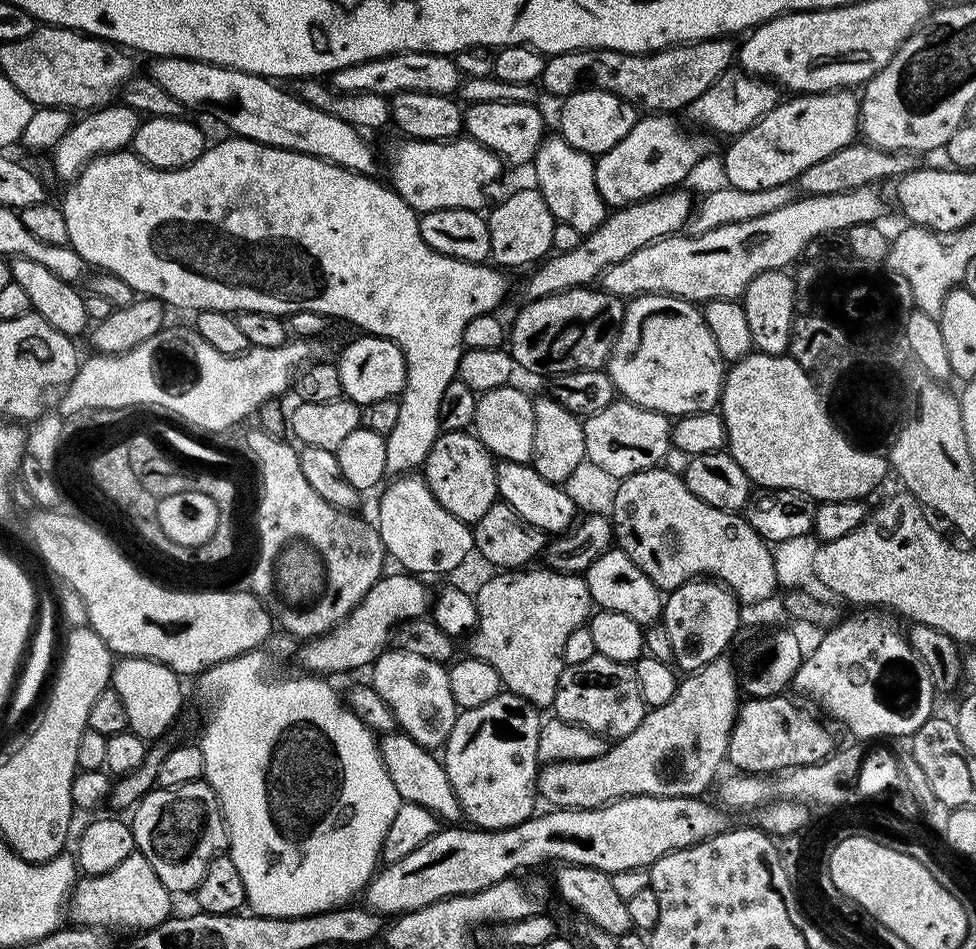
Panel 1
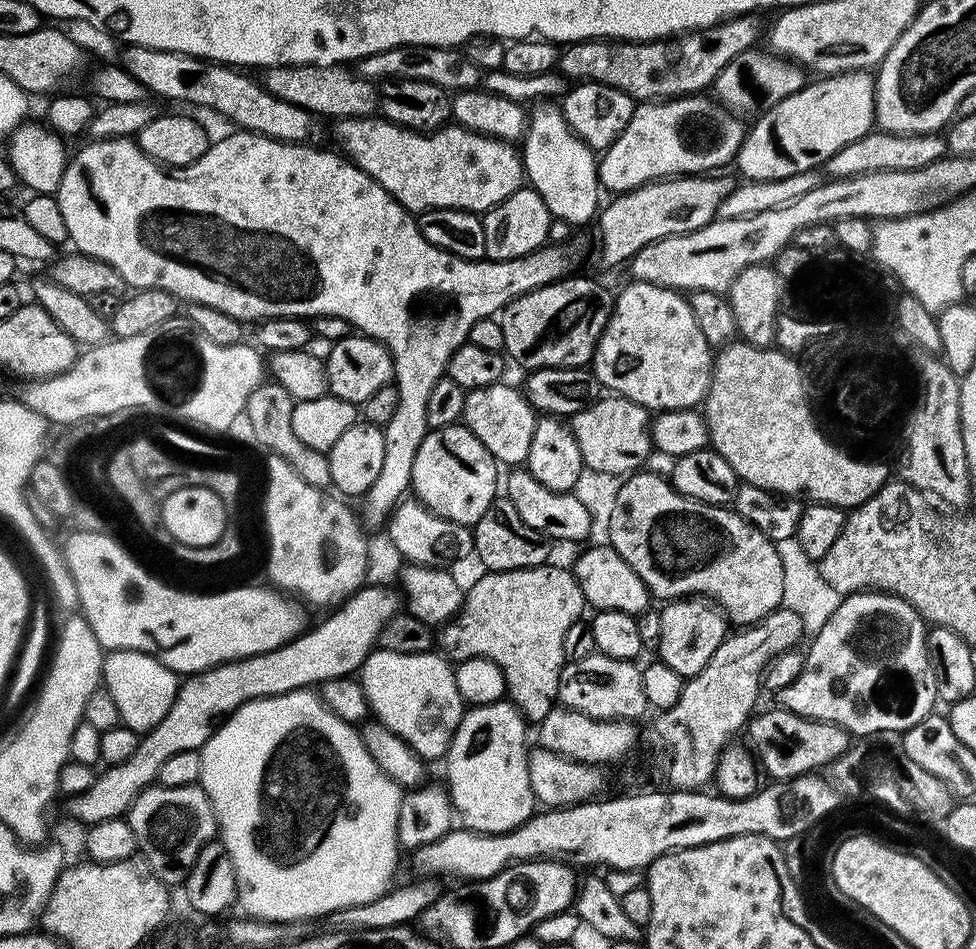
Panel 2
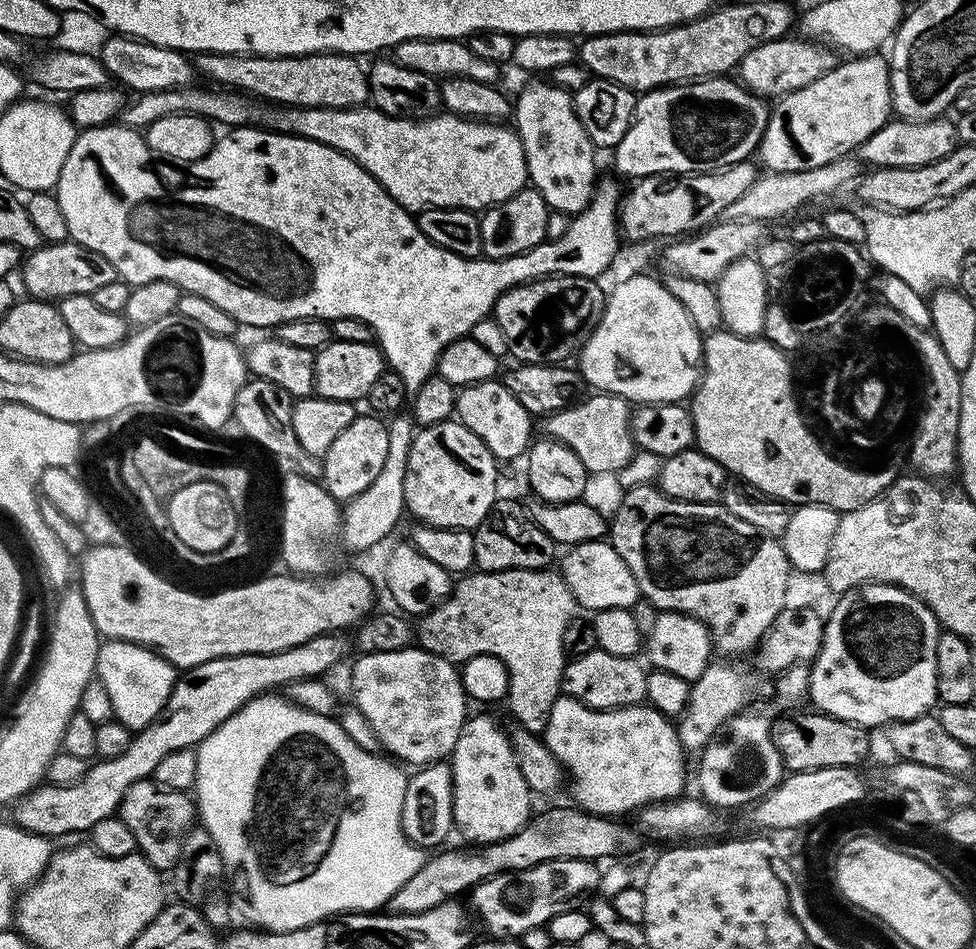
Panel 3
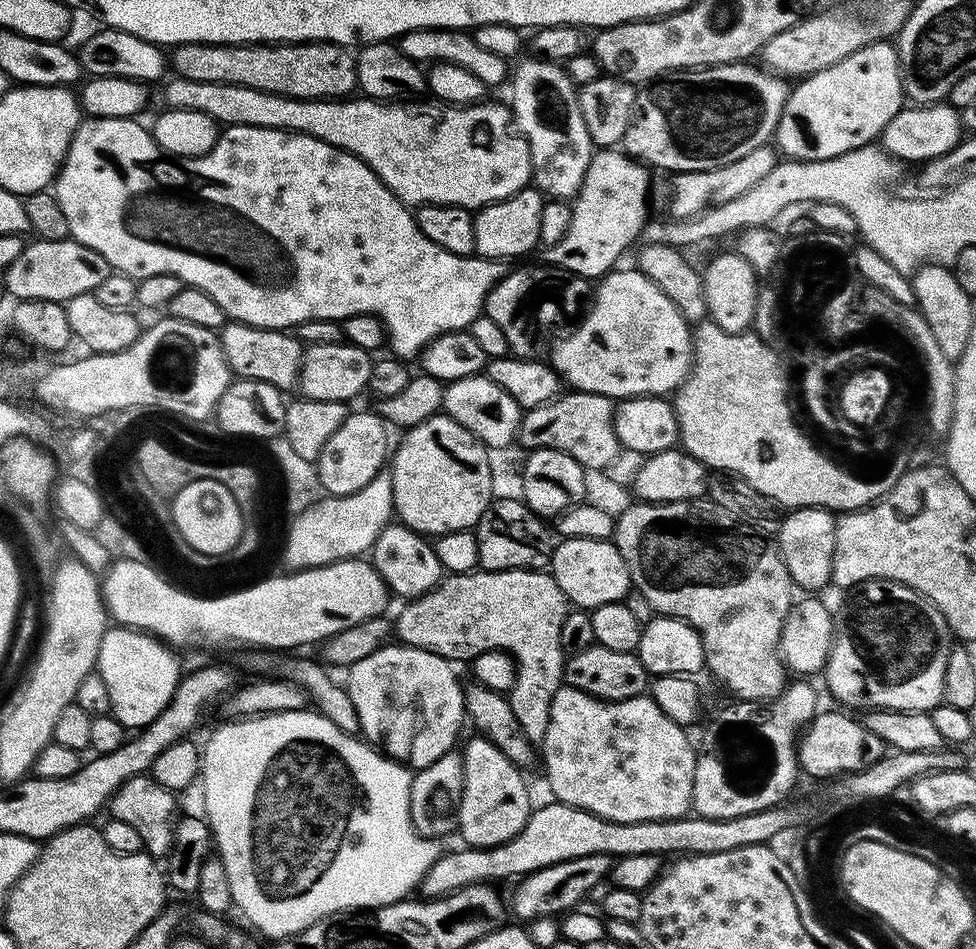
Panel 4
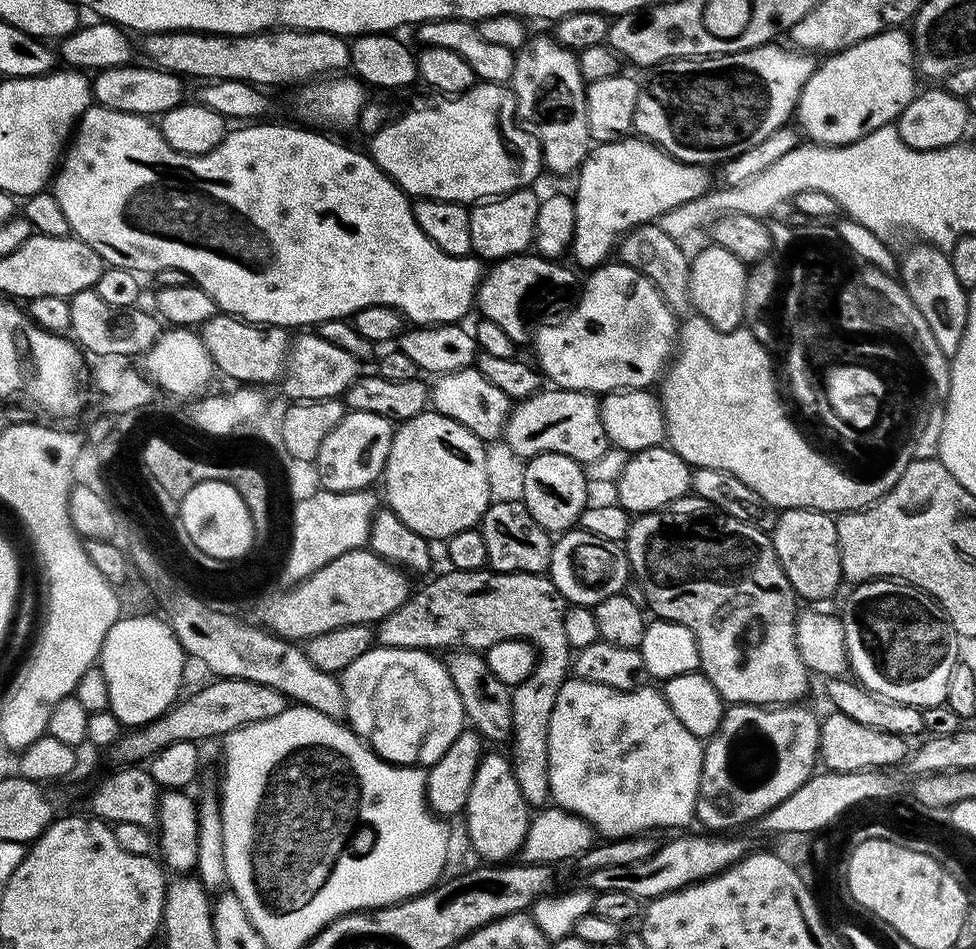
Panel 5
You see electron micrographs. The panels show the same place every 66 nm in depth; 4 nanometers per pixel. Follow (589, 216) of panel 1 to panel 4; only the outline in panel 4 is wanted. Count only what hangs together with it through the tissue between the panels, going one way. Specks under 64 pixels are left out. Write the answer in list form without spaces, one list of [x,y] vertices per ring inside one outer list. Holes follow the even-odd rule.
[[[521,59],[510,76],[514,128],[530,148],[535,187],[545,197],[568,202],[580,195],[594,145],[586,130],[586,122],[582,122],[577,85],[568,77],[567,71],[551,60],[532,59],[536,60]]]

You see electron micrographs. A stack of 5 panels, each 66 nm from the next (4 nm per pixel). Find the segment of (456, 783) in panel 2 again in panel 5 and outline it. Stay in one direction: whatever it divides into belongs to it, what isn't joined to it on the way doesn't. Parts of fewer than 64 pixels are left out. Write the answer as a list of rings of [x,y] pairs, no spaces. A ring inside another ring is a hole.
[[[491,754],[481,756],[480,765],[474,774],[474,782],[470,786],[468,801],[462,813],[462,821],[464,820],[465,826],[468,827],[468,840],[472,843],[473,850],[484,859],[481,861],[492,866],[511,861],[524,844],[529,819],[530,809],[528,803],[522,798],[522,790],[518,790],[518,782],[514,782],[509,757],[507,755],[491,756]]]

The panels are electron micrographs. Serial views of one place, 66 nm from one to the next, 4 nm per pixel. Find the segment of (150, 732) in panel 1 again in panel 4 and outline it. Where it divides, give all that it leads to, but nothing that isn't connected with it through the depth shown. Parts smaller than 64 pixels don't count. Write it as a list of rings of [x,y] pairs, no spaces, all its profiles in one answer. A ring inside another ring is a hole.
[[[112,626],[100,643],[96,668],[106,681],[110,693],[111,715],[122,722],[125,730],[146,727],[170,702],[182,675],[177,653],[163,640],[134,628]]]

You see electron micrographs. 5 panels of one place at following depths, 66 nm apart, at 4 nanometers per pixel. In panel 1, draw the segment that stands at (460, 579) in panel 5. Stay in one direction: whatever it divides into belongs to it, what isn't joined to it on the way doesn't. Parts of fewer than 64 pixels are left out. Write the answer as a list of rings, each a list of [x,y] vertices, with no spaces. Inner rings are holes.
[[[528,566],[523,570],[500,570],[480,589],[475,589],[476,630],[467,637],[469,657],[484,660],[494,670],[498,670],[501,685],[507,691],[526,698],[536,708],[551,709],[554,694],[558,694],[558,678],[566,666],[562,646],[570,639],[573,630],[585,627],[590,619],[594,605],[590,586],[583,575],[571,572],[556,572],[547,566]]]

